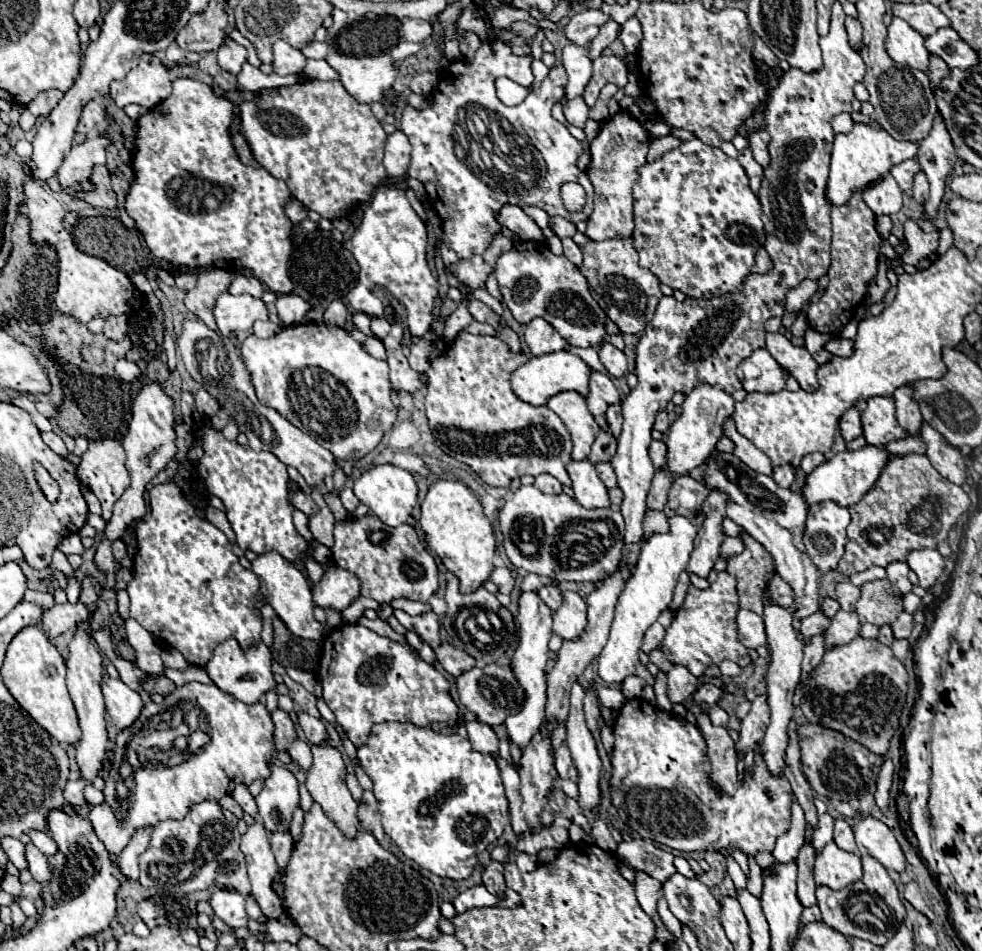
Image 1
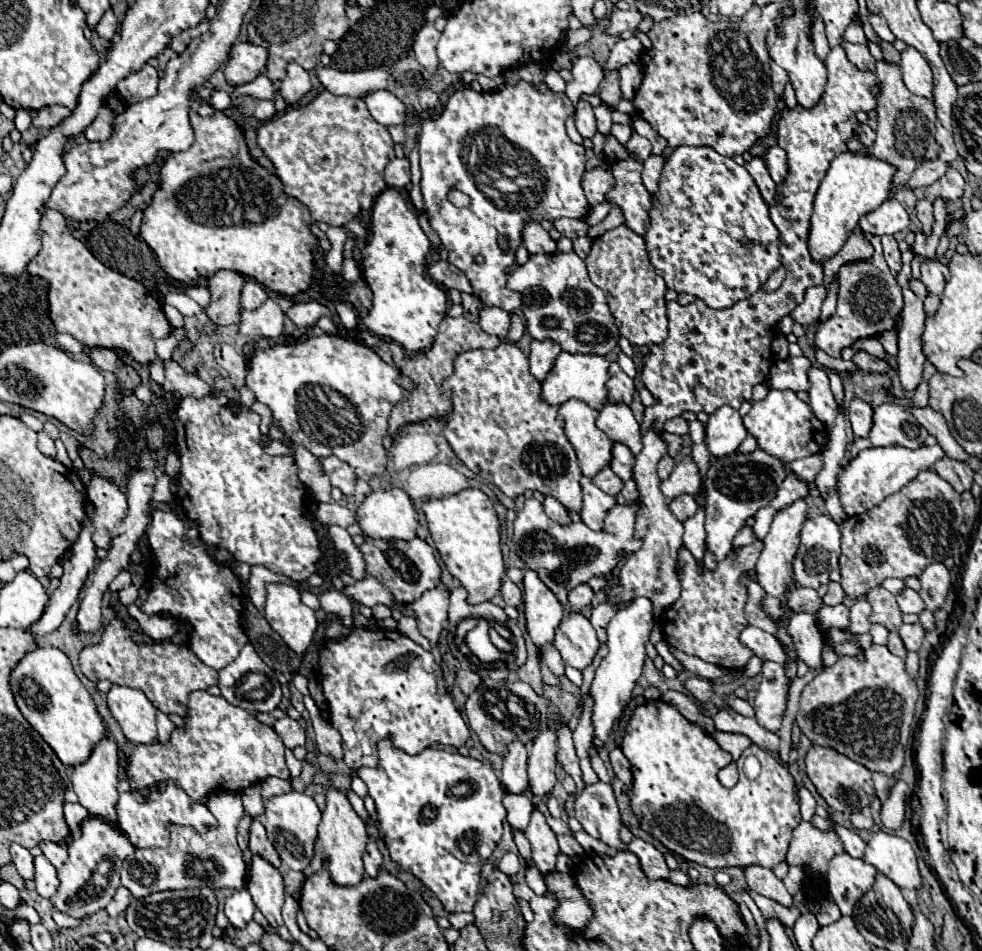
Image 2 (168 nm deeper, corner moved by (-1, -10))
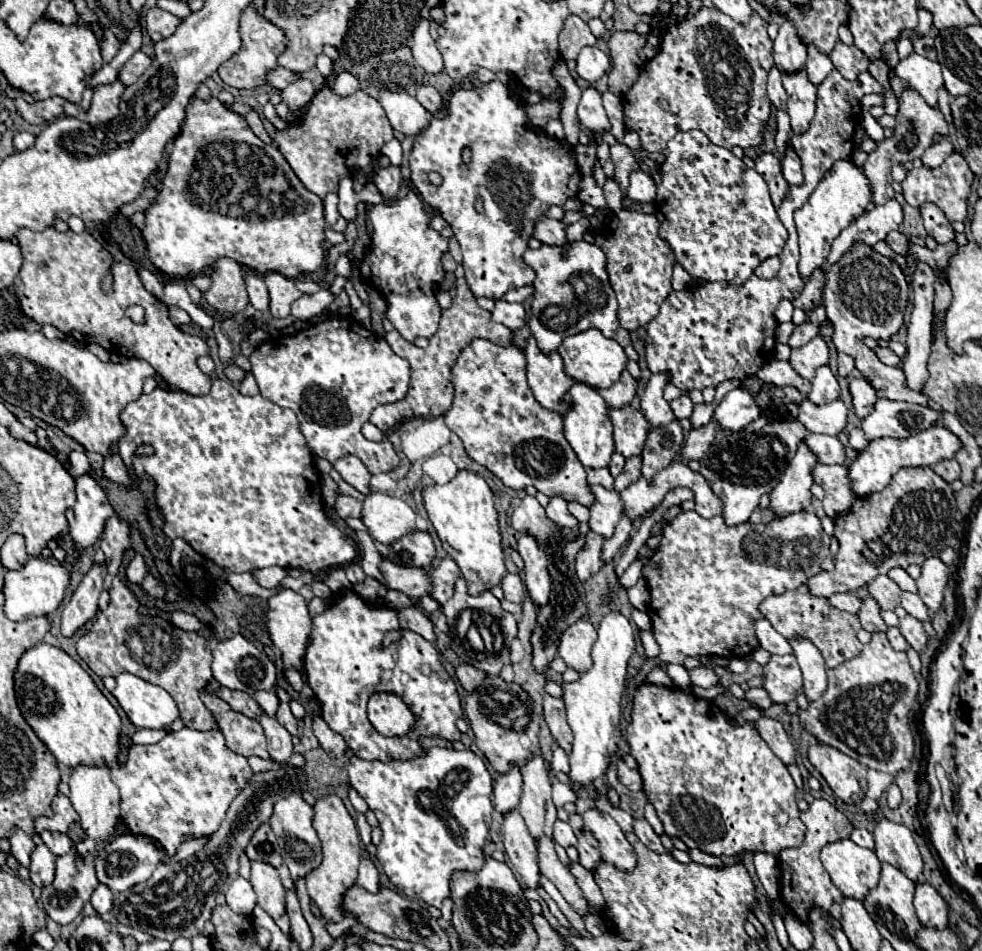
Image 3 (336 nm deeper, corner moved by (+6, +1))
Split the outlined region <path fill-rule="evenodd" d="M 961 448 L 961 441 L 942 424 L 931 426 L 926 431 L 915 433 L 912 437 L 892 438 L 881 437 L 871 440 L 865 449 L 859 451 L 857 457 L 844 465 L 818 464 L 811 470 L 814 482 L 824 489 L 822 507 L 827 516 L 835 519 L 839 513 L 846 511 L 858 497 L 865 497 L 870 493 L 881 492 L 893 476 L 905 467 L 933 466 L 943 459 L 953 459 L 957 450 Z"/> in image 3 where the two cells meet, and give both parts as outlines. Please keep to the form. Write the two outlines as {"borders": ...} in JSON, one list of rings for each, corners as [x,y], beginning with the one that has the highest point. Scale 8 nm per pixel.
{"borders":[[[[942,424],[931,426],[926,431],[915,433],[912,437],[881,437],[871,440],[865,449],[858,452],[859,455],[855,459],[849,461],[846,476],[849,478],[853,494],[857,497],[865,497],[885,489],[901,468],[933,466],[943,459],[953,459],[959,448],[961,448],[961,441]]],[[[848,463],[844,465],[823,465],[818,464],[811,470],[811,476],[813,476],[814,482],[817,485],[821,485],[824,489],[824,499],[822,500],[822,507],[827,516],[831,519],[835,519],[839,513],[846,511],[858,498],[853,494],[850,488],[849,478],[846,476],[848,474]]]]}

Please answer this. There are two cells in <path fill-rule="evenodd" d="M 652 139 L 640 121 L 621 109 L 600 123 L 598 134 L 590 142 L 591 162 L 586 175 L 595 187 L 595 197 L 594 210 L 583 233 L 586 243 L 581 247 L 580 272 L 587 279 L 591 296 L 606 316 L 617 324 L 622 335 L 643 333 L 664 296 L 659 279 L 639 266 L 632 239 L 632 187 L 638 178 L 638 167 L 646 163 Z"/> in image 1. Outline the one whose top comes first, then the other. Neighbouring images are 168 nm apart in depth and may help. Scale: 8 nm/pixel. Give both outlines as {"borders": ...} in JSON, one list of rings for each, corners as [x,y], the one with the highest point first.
{"borders":[[[[623,109],[600,123],[598,134],[590,142],[591,162],[586,175],[595,187],[594,210],[587,219],[585,240],[632,238],[634,229],[632,187],[638,178],[637,169],[646,163],[653,137],[640,121]]],[[[633,239],[586,240],[581,251],[580,272],[587,279],[593,299],[605,311],[606,316],[617,324],[622,335],[643,333],[664,294],[661,292],[659,279],[639,266]]]]}

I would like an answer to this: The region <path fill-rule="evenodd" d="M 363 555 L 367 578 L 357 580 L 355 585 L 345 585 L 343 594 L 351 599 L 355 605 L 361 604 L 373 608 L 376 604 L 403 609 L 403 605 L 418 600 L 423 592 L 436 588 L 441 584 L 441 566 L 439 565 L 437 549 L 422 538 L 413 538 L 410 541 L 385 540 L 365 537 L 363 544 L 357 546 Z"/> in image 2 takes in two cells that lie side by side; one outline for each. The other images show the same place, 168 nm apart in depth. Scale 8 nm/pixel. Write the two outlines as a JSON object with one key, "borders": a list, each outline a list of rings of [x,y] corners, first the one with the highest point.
{"borders":[[[[365,537],[363,544],[357,546],[363,555],[367,577],[373,576],[392,591],[393,599],[403,605],[418,600],[423,592],[436,588],[441,584],[441,566],[439,565],[437,549],[422,538],[413,538],[410,541],[396,540],[386,542],[385,540]]],[[[373,576],[357,580],[353,586],[345,585],[342,591],[355,605],[366,605],[366,607],[368,606],[371,609],[376,604],[383,604],[390,608],[403,609],[403,604],[397,603],[396,599],[393,599],[392,591],[389,591],[389,589],[381,583],[381,580]]]]}

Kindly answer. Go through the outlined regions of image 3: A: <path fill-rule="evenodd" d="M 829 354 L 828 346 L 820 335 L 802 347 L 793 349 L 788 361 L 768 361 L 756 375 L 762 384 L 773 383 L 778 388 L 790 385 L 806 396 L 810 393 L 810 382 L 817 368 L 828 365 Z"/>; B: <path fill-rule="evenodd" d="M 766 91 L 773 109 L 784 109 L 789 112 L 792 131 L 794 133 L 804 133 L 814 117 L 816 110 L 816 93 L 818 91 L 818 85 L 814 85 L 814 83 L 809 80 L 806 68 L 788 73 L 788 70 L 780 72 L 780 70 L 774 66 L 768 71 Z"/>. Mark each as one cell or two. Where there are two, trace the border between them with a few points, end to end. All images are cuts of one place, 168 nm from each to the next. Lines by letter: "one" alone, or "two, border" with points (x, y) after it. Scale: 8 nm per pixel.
A: two, border (788, 361), (802, 378), (810, 381)
B: two, border (782, 72), (781, 83), (787, 96), (785, 101), (786, 109)

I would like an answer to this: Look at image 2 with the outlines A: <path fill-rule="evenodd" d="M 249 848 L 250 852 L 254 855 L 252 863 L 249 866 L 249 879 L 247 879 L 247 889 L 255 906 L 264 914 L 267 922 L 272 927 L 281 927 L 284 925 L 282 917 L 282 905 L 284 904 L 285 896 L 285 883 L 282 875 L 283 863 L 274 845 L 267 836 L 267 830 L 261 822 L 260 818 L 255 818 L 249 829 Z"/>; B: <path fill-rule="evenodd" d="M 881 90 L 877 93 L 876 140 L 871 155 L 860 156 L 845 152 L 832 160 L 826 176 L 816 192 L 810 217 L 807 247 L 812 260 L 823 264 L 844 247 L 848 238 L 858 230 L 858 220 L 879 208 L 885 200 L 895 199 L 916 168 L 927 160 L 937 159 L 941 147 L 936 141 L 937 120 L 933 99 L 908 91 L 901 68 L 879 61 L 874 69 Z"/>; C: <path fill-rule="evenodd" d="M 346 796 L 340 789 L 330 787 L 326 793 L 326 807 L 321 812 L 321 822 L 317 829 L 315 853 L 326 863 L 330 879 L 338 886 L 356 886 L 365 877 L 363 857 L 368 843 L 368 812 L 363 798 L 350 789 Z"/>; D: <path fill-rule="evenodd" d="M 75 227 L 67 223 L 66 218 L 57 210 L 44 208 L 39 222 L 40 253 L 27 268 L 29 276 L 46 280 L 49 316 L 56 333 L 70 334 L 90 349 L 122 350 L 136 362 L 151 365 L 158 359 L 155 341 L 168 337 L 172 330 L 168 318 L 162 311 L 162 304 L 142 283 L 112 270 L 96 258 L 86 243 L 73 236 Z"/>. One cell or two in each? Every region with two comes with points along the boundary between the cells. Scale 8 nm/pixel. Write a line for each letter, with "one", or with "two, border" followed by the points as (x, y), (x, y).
A: two, border (254, 856), (259, 855), (281, 870)
B: two, border (870, 155), (889, 163), (894, 169), (890, 183), (891, 198)
C: two, border (347, 796), (355, 813), (366, 824)
D: one

